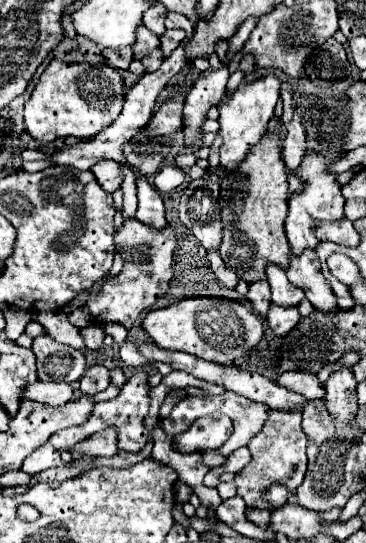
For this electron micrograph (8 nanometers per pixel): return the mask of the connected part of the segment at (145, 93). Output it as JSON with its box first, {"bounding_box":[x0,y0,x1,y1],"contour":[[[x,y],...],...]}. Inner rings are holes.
{"bounding_box":[48,40,188,170],"contour":[[[186,40],[184,44],[180,44],[180,48],[176,48],[176,52],[172,52],[168,58],[164,58],[162,66],[160,66],[156,72],[150,72],[150,74],[142,76],[142,78],[138,80],[138,84],[136,84],[132,90],[128,90],[126,102],[124,102],[124,110],[120,112],[120,116],[118,116],[104,132],[100,132],[98,136],[94,136],[94,138],[88,140],[88,142],[78,142],[78,144],[72,146],[72,148],[62,148],[62,150],[58,150],[54,156],[48,156],[48,160],[54,162],[54,164],[78,168],[78,170],[90,170],[98,160],[114,160],[114,162],[120,162],[120,164],[130,166],[130,164],[126,162],[124,154],[122,154],[122,146],[124,146],[126,142],[130,142],[130,140],[138,134],[138,130],[142,130],[144,126],[148,126],[148,120],[152,118],[152,112],[154,112],[154,106],[156,106],[156,100],[158,100],[160,92],[164,90],[166,82],[186,66],[186,62],[188,62],[188,60],[186,60],[186,54],[184,54],[184,46],[186,46],[186,44],[188,44],[188,40]]]}

